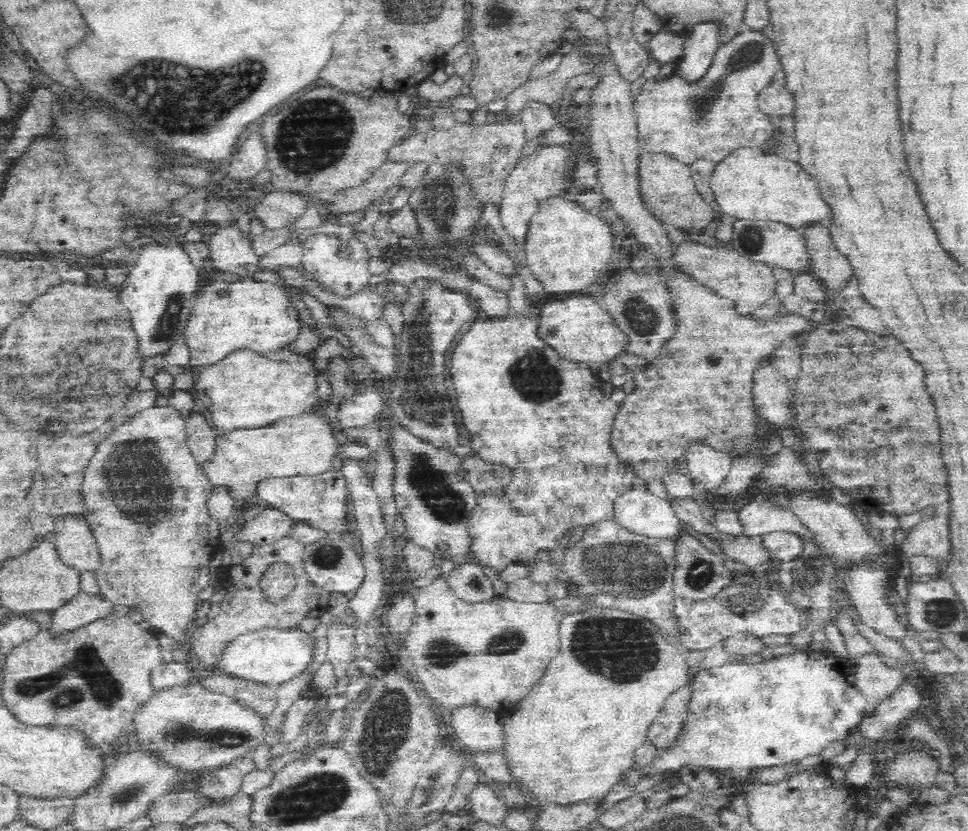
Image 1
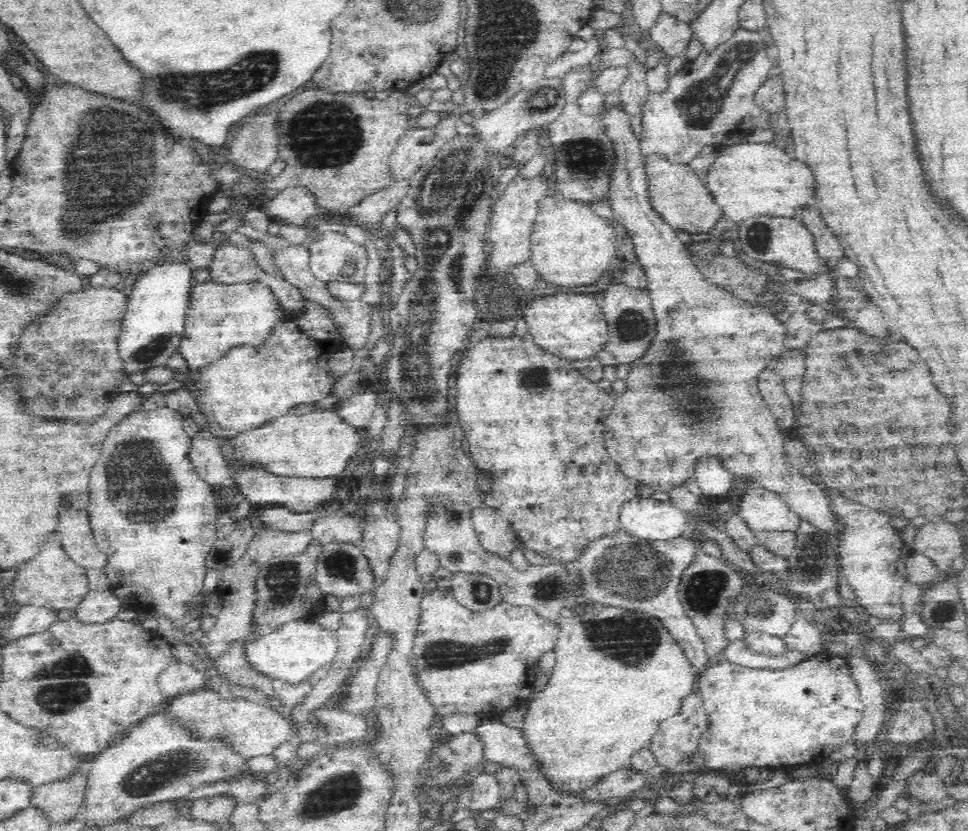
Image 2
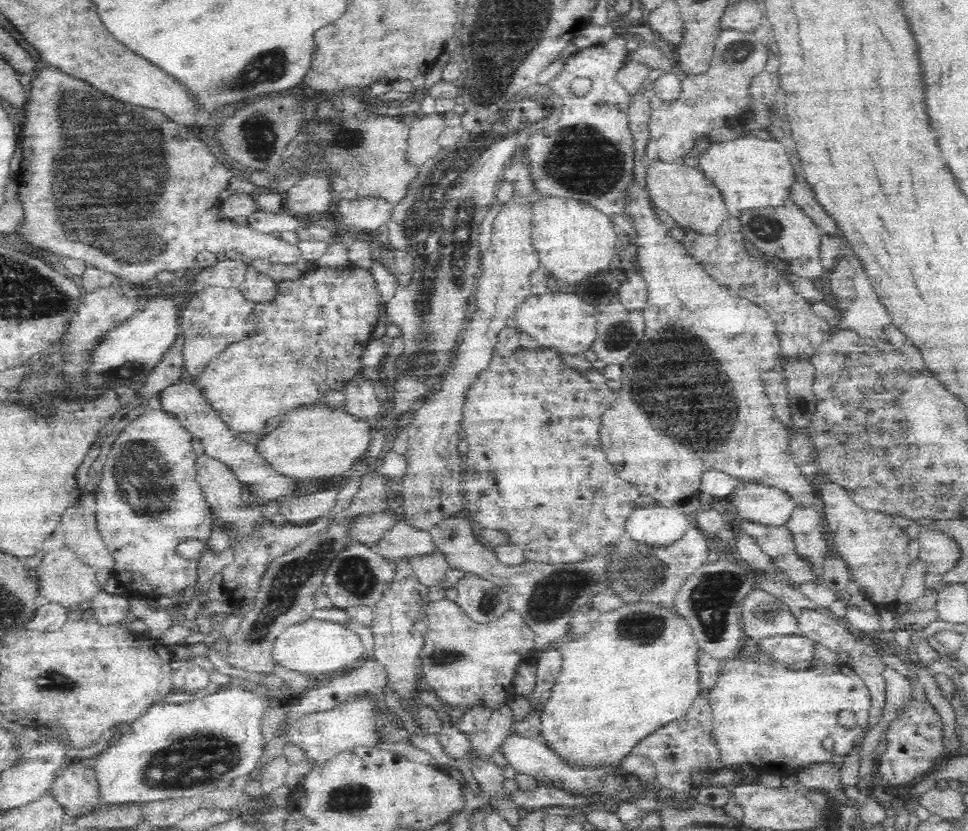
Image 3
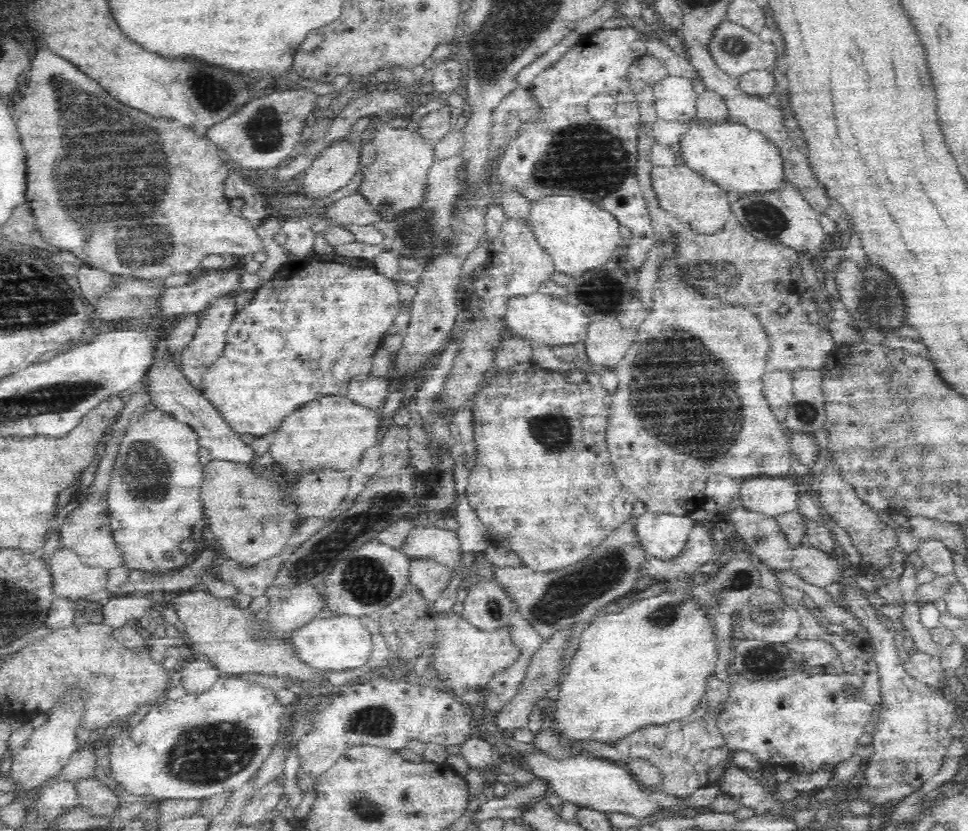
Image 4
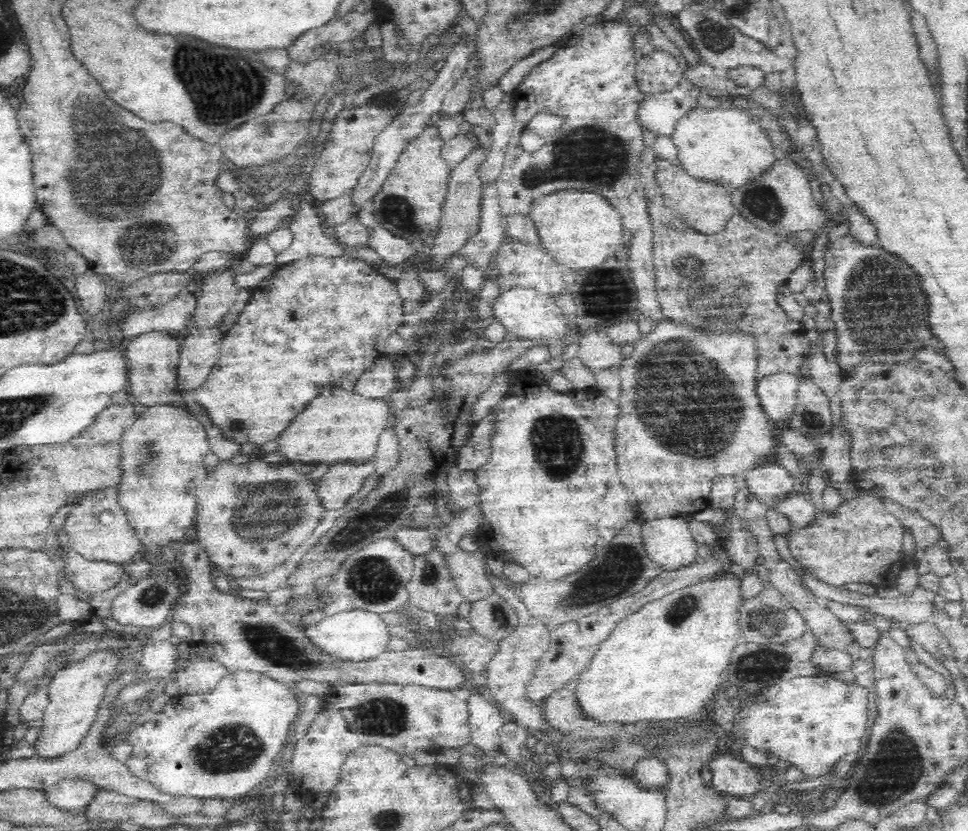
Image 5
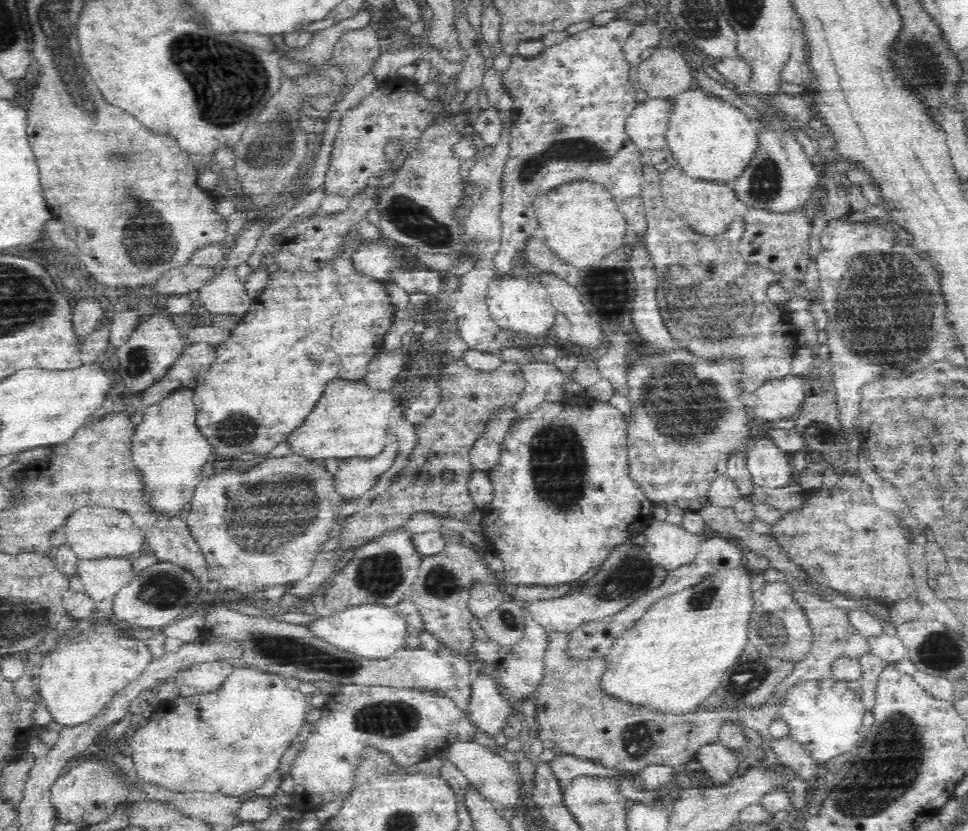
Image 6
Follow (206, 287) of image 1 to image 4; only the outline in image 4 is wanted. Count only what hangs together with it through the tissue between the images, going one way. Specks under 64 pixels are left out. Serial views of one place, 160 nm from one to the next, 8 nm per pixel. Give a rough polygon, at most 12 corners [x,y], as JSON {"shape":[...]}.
{"shape":[[233,294],[199,313],[179,365],[199,388],[206,368],[224,352],[239,308]]}

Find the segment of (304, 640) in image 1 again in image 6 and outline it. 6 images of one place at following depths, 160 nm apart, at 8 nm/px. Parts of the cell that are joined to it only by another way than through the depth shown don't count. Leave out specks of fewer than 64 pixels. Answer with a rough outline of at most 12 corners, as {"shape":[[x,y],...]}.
{"shape":[[363,604],[308,627],[340,650],[388,658],[406,647],[408,623]]}

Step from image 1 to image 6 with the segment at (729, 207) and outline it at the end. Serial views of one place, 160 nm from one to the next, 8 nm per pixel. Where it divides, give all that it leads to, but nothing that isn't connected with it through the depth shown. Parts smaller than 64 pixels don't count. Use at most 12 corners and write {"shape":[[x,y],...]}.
{"shape":[[698,88],[676,94],[667,145],[696,180],[733,184],[756,122]]}

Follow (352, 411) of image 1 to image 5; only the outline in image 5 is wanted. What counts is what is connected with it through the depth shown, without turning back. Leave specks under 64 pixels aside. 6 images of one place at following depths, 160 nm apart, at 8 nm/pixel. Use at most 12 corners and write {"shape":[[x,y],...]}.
{"shape":[[380,356],[354,392],[383,399],[398,389],[397,358]]}

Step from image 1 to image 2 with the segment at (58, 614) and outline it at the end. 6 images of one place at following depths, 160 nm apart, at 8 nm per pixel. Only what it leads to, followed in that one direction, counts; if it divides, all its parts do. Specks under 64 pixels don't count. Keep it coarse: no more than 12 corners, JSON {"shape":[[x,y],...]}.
{"shape":[[90,590],[74,609],[82,624],[103,623],[123,604],[113,592]]}

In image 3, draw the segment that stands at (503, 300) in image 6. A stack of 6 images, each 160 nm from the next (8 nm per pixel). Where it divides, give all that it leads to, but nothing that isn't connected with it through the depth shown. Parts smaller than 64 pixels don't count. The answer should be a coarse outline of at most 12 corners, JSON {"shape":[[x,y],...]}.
{"shape":[[578,294],[530,295],[512,323],[541,347],[578,355],[598,309]]}

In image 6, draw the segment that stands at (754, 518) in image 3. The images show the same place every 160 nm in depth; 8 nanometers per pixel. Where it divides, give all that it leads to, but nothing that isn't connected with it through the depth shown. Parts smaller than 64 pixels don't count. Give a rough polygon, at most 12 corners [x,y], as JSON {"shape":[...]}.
{"shape":[[763,431],[745,452],[757,488],[793,482],[786,453]]}

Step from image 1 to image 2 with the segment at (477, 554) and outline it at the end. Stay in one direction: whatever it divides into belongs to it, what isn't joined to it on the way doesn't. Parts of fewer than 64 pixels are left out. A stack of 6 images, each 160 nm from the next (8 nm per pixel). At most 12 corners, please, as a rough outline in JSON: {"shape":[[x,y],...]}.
{"shape":[[474,507],[480,546],[509,559],[526,545],[519,529],[498,509]]}

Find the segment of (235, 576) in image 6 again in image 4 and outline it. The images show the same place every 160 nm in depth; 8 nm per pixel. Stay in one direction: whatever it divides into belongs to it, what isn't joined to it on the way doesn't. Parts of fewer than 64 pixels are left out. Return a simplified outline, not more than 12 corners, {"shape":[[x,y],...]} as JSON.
{"shape":[[213,460],[200,500],[221,559],[280,554],[295,524],[284,475]]}

